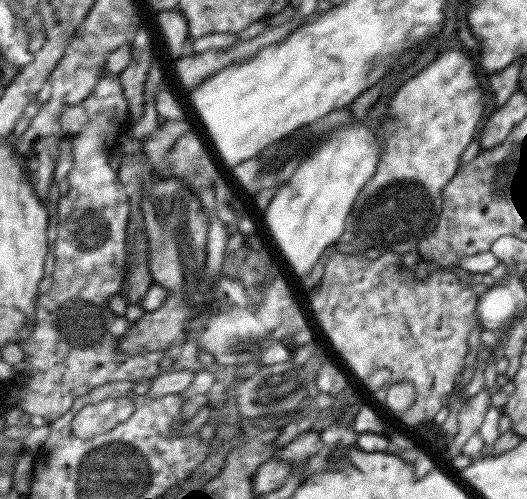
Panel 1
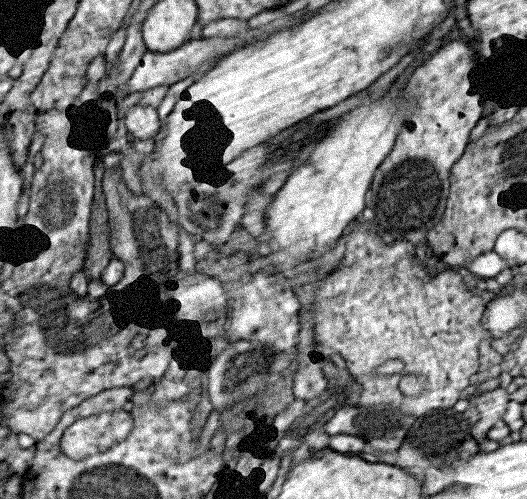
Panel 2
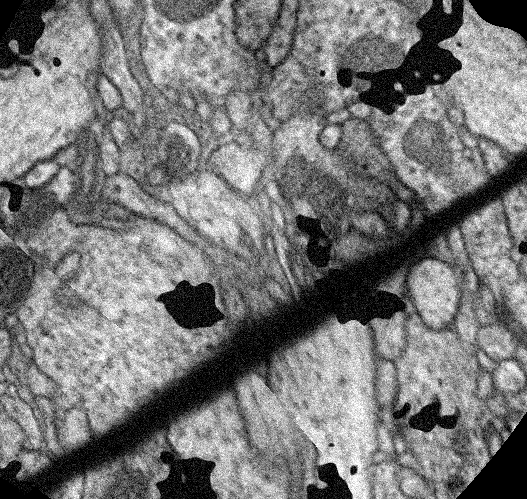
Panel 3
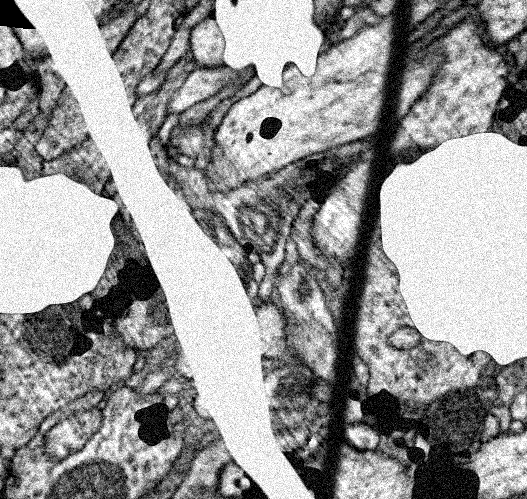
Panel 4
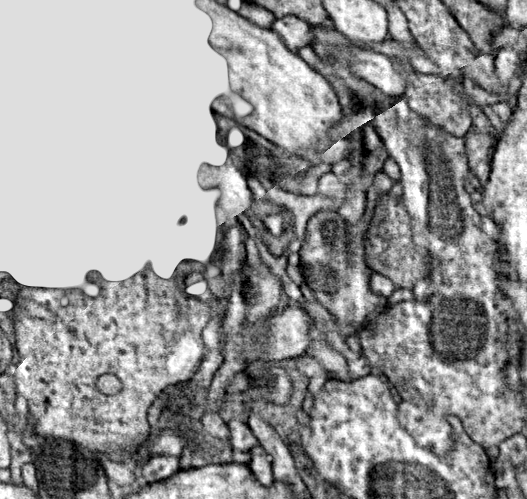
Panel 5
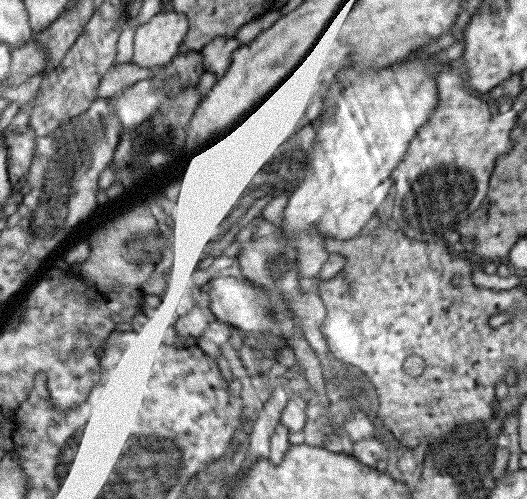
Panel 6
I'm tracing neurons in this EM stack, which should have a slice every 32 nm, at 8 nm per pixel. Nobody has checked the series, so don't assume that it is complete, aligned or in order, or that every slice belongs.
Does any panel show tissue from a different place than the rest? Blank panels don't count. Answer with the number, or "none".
none

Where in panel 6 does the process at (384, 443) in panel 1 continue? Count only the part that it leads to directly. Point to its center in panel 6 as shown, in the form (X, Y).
(372, 453)

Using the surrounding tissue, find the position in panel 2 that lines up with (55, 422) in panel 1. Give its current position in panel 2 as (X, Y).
(43, 440)

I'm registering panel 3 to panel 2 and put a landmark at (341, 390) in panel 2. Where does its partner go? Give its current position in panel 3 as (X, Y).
(88, 207)

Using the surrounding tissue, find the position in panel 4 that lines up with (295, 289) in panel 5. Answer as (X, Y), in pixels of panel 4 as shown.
(262, 287)

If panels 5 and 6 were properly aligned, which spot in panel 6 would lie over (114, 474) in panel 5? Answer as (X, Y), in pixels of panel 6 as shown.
(417, 459)

